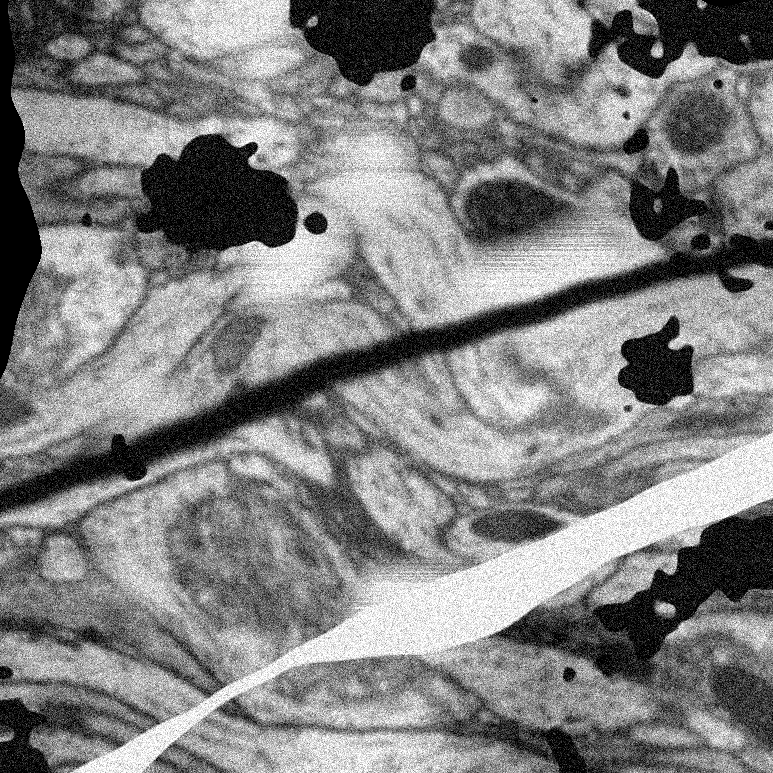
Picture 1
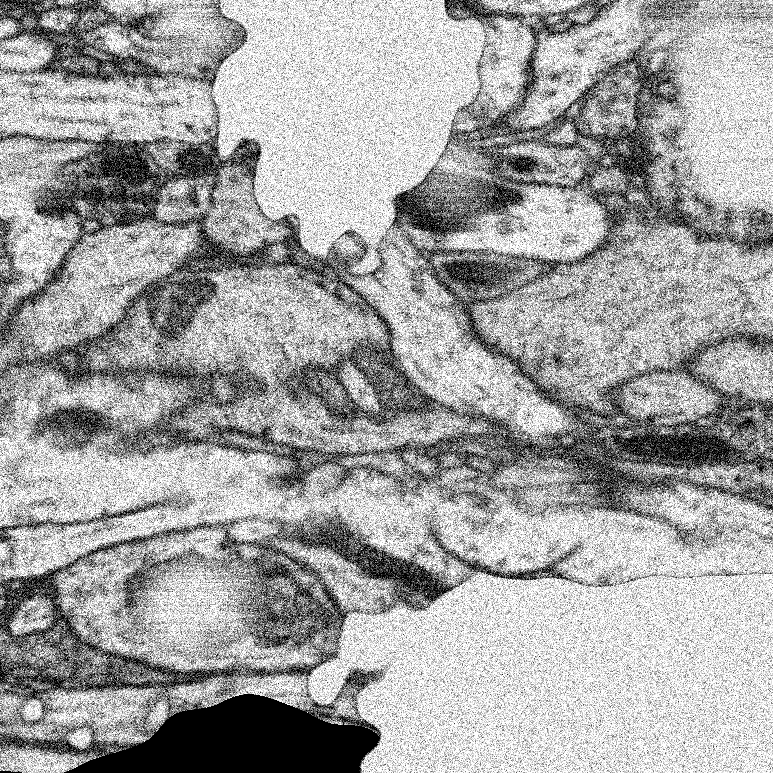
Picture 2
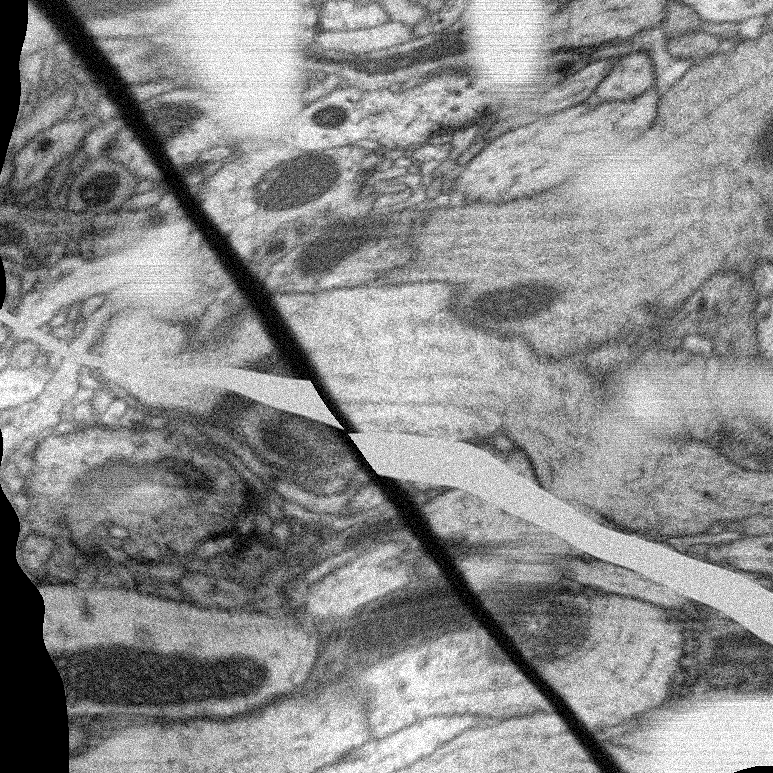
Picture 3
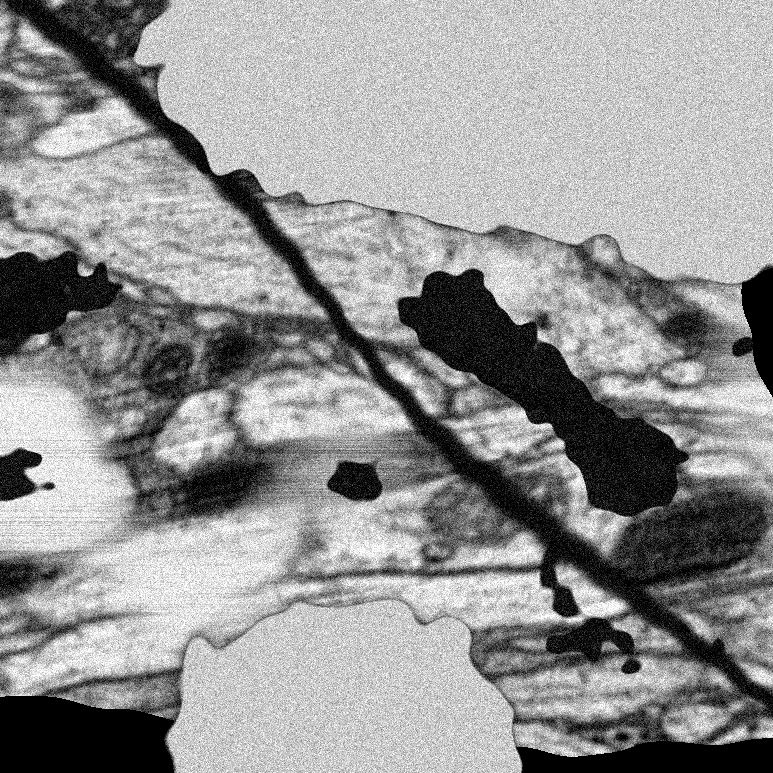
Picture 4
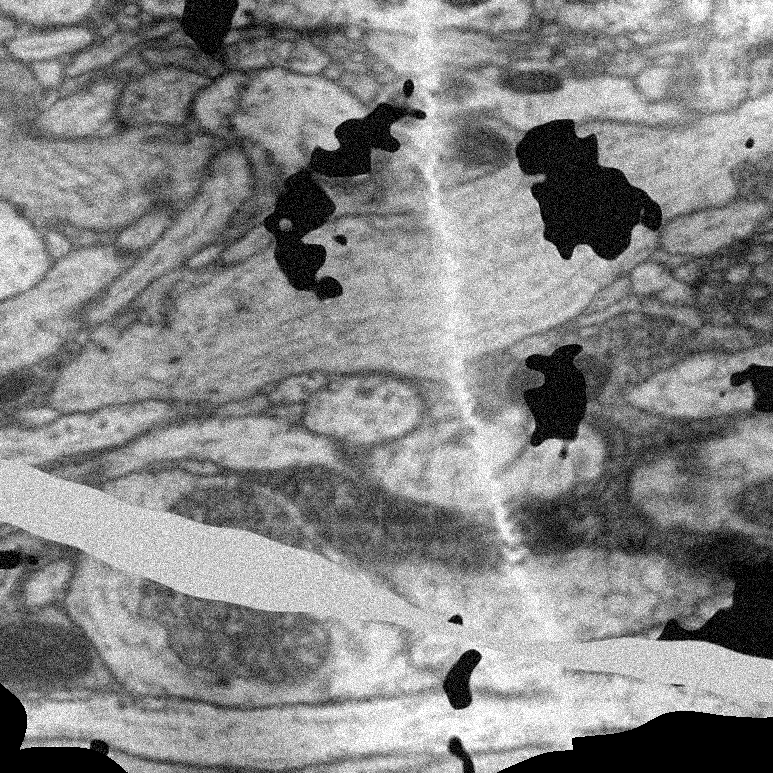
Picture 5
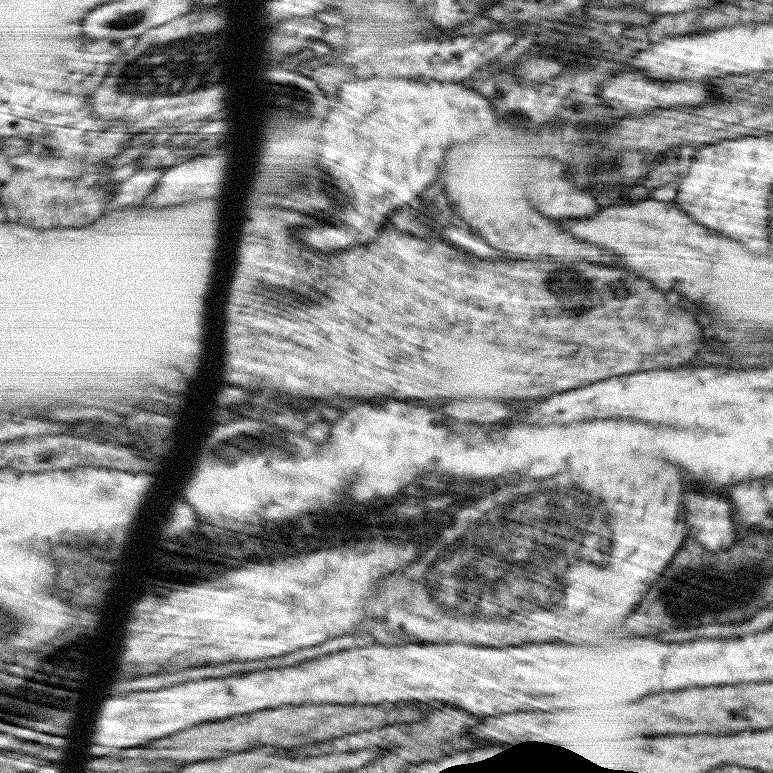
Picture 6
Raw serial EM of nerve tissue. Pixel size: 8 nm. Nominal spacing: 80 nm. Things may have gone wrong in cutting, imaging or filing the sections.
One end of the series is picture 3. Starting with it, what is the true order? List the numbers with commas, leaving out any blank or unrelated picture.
3, 4, 5, 6, 1, 2

